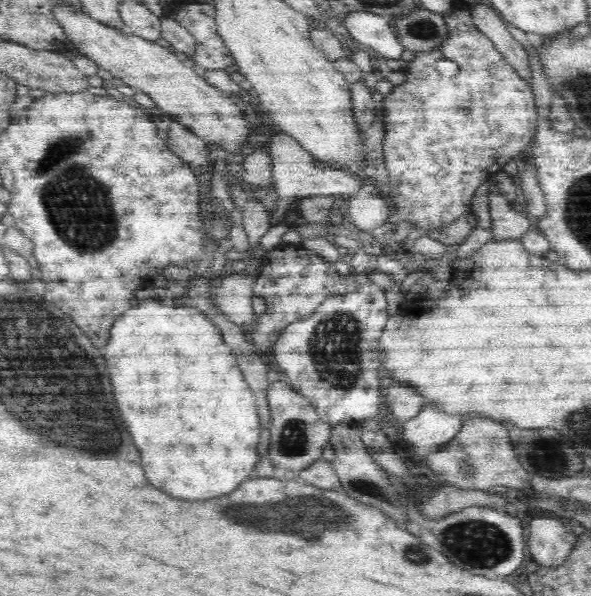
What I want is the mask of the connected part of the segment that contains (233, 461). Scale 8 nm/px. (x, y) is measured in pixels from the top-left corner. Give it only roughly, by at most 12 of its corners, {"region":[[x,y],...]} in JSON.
{"region":[[202,312],[115,320],[105,364],[155,488],[229,494],[259,418]]}

